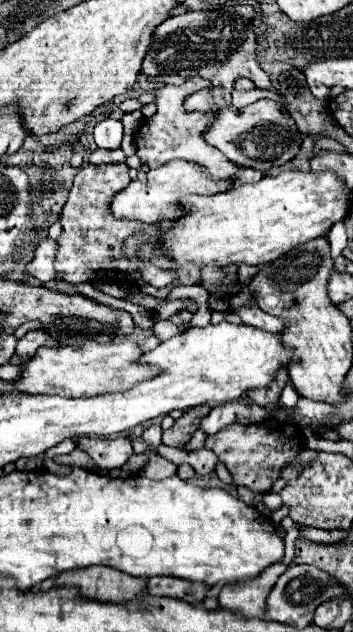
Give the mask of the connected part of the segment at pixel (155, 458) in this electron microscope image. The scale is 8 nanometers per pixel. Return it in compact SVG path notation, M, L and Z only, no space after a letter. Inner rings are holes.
M149 451L147 457L149 457L151 461L149 461L147 467L143 467L143 469L139 471L139 475L145 475L145 477L149 477L149 479L165 479L165 477L177 475L177 465L175 465L175 463L171 463L171 461L167 461L167 459L159 457L159 455L153 453L153 451Z

